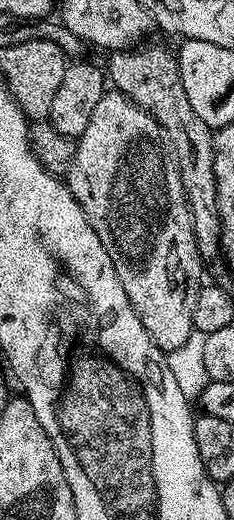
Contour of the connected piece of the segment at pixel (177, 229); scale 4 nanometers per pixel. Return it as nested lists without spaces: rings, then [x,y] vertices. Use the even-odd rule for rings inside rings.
[[[109,90],[99,98],[91,113],[91,122],[87,122],[87,130],[76,137],[75,143],[75,158],[67,173],[71,194],[75,202],[81,204],[95,234],[99,234],[99,242],[103,242],[107,254],[111,254],[115,274],[119,274],[127,302],[139,322],[143,322],[143,330],[147,330],[162,352],[174,352],[194,331],[191,314],[195,311],[195,294],[199,294],[203,283],[203,261],[195,242],[177,162],[171,158],[161,127],[146,108],[122,92]]]

